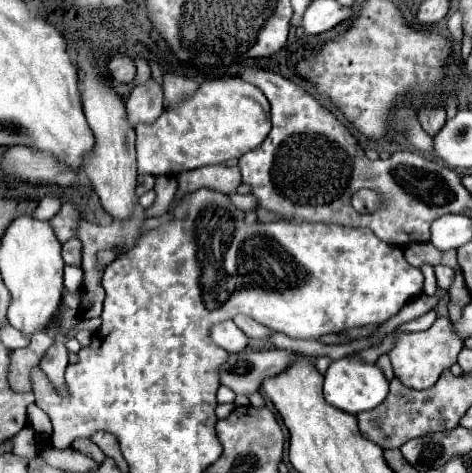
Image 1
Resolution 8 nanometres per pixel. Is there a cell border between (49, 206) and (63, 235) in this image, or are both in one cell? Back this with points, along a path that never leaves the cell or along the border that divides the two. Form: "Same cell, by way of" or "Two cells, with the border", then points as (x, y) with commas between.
Two cells, with the border (48, 222), (52, 217), (54, 217), (54, 215), (56, 215), (56, 213), (58, 213), (58, 211), (60, 211), (62, 202)

